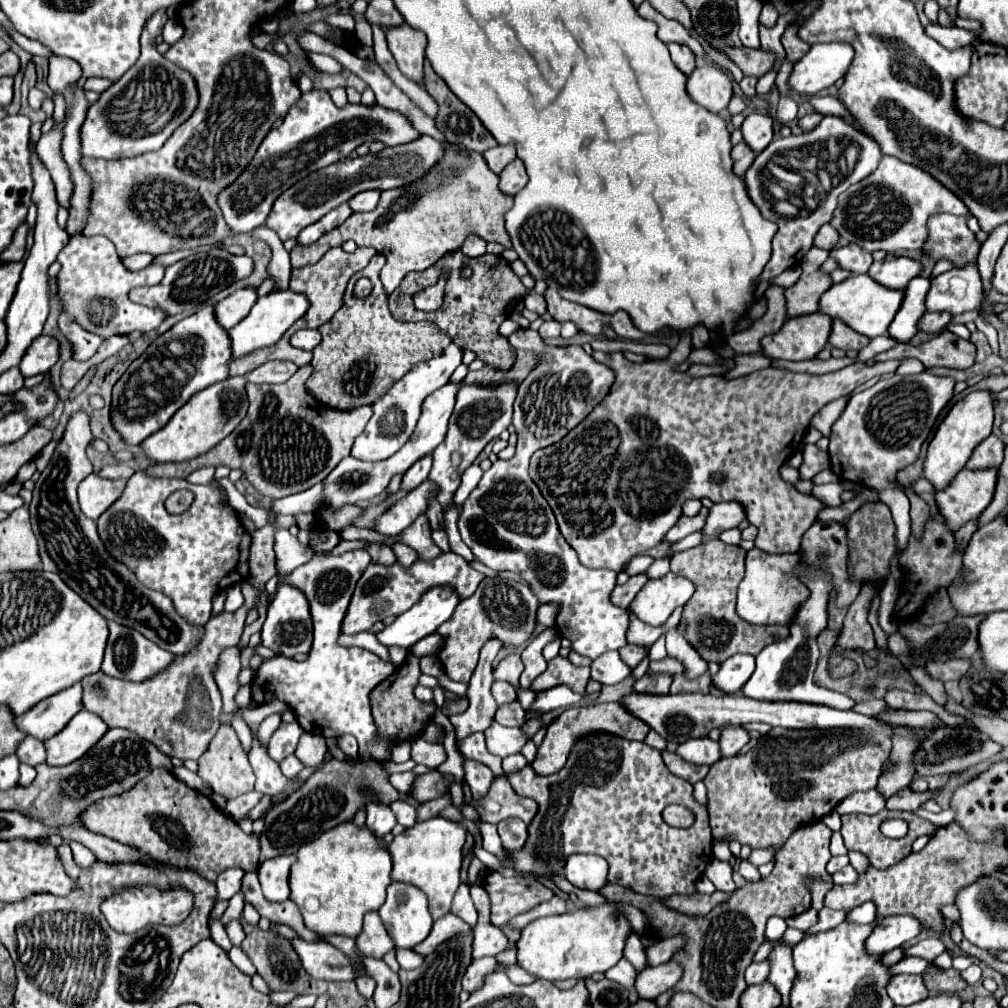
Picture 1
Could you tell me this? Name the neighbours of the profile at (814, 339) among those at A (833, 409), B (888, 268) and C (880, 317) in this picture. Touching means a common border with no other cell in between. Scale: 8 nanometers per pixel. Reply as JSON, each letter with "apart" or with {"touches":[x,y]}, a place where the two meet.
{"A":"apart","B":"apart","C":{"touches":[825,314]}}

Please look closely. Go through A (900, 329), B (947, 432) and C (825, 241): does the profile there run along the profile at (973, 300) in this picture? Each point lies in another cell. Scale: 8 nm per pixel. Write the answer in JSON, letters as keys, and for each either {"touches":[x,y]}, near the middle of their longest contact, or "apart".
{"A":{"touches":[925,294]},"B":"apart","C":"apart"}

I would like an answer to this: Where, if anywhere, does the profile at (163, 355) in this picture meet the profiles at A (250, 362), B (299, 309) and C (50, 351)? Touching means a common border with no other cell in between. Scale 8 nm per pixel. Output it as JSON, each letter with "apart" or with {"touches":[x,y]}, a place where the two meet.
{"A":{"touches":[227,368]},"B":{"touches":[229,345]},"C":"apart"}

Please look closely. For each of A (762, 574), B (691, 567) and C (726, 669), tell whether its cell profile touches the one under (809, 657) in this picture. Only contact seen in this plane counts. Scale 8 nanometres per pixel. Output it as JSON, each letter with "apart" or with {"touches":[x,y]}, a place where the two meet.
{"A":{"touches":[804,602]},"B":{"touches":[775,641]},"C":{"touches":[751,675]}}

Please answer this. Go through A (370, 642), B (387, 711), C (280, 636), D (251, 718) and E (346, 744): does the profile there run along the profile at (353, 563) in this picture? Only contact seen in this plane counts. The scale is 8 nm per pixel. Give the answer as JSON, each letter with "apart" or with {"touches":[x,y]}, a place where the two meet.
{"A":{"touches":[362,647]},"B":{"touches":[372,712]},"C":{"touches":[309,611]},"D":{"touches":[281,702]},"E":{"touches":[354,737]}}

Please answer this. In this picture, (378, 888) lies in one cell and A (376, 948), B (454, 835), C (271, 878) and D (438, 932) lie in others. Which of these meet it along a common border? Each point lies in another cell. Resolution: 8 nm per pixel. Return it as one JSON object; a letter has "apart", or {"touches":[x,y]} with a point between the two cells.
{"A":{"touches":[363,921]},"B":{"touches":[391,862]},"C":{"touches":[289,875]},"D":"apart"}

